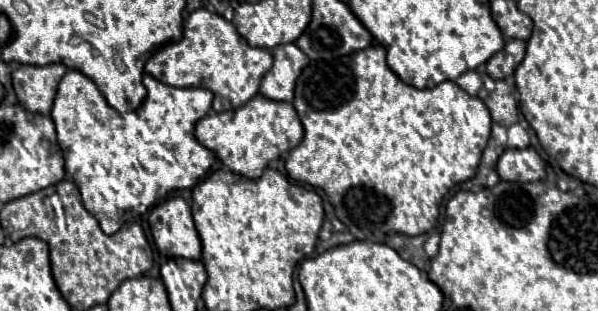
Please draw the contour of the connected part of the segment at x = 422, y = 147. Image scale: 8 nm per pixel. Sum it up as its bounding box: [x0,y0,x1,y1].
[287,44,491,236]

